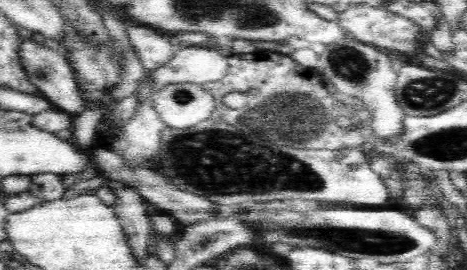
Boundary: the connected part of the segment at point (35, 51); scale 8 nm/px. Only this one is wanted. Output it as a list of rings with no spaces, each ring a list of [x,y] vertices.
[[[21,39],[21,46],[17,53],[19,53],[19,61],[27,73],[27,79],[52,105],[69,112],[72,116],[86,111],[87,108],[82,102],[81,93],[78,92],[77,81],[74,80],[74,70],[71,70],[69,61],[59,54],[55,47],[48,44],[39,45],[30,39]]]

